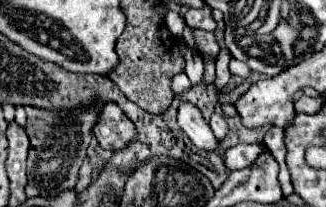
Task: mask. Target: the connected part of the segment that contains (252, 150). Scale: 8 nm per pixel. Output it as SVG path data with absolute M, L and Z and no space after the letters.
M239 143L239 145L235 145L235 147L231 147L231 149L225 151L223 163L225 163L225 167L229 171L243 169L243 167L249 167L257 159L257 155L261 151L263 151L263 147L257 145L257 143L255 145L243 145L243 143Z

